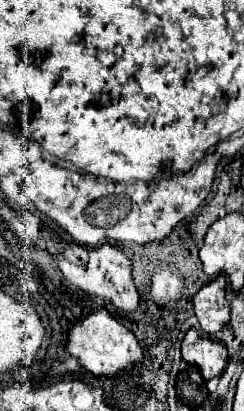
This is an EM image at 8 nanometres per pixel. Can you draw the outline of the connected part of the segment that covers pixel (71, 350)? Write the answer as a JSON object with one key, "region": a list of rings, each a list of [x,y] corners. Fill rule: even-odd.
{"region":[[[99,309],[87,317],[79,317],[73,325],[69,325],[65,349],[69,355],[79,359],[85,371],[93,375],[115,375],[135,365],[135,361],[143,359],[143,349],[137,343],[135,335],[121,323],[117,323],[105,309]]]}

